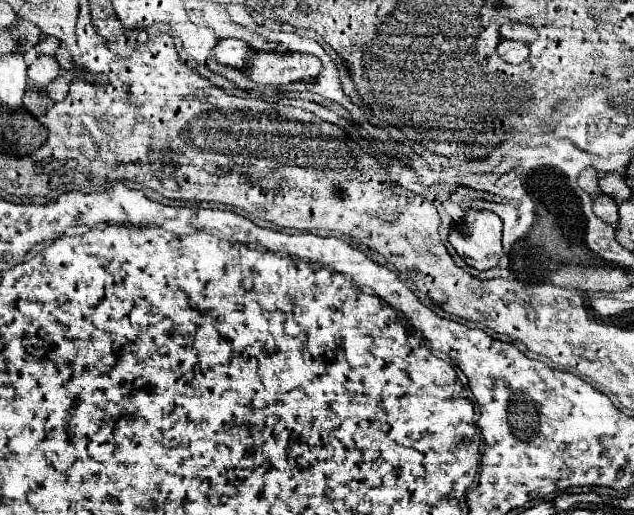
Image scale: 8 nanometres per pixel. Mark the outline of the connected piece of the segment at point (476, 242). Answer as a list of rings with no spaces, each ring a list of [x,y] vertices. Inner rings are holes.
[[[467,211],[465,217],[453,225],[449,241],[467,265],[485,271],[499,263],[501,247],[501,219],[491,211]]]

